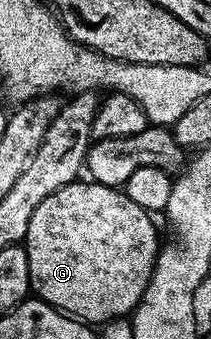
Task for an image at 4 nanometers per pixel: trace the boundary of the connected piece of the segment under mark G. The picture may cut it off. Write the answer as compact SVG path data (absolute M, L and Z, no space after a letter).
M78 179L71 182L67 187L59 187L39 207L35 207L35 215L31 215L31 223L27 227L27 235L23 242L23 248L29 260L29 283L32 292L54 309L60 309L63 313L68 313L71 317L76 317L79 321L86 323L104 323L113 321L117 317L129 317L133 310L141 301L145 289L149 286L149 280L153 274L153 268L157 262L159 252L159 240L157 241L157 229L153 226L154 218L139 203L131 203L131 199L120 188L111 185L101 185L92 179Z

